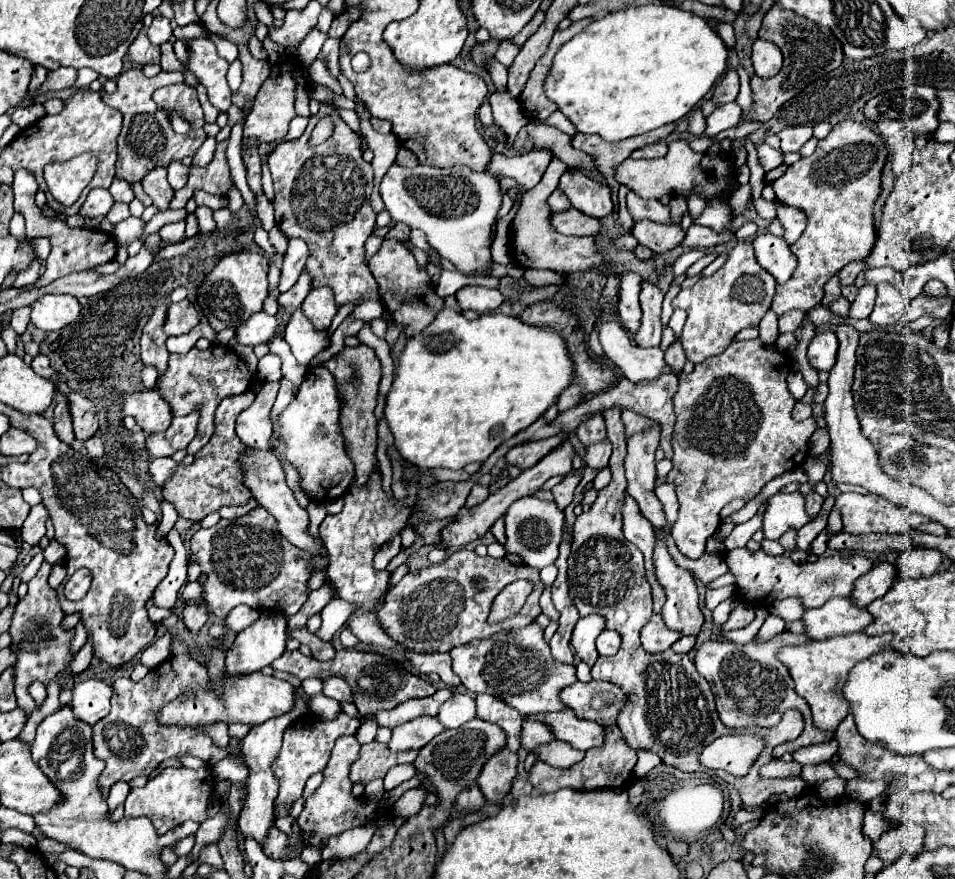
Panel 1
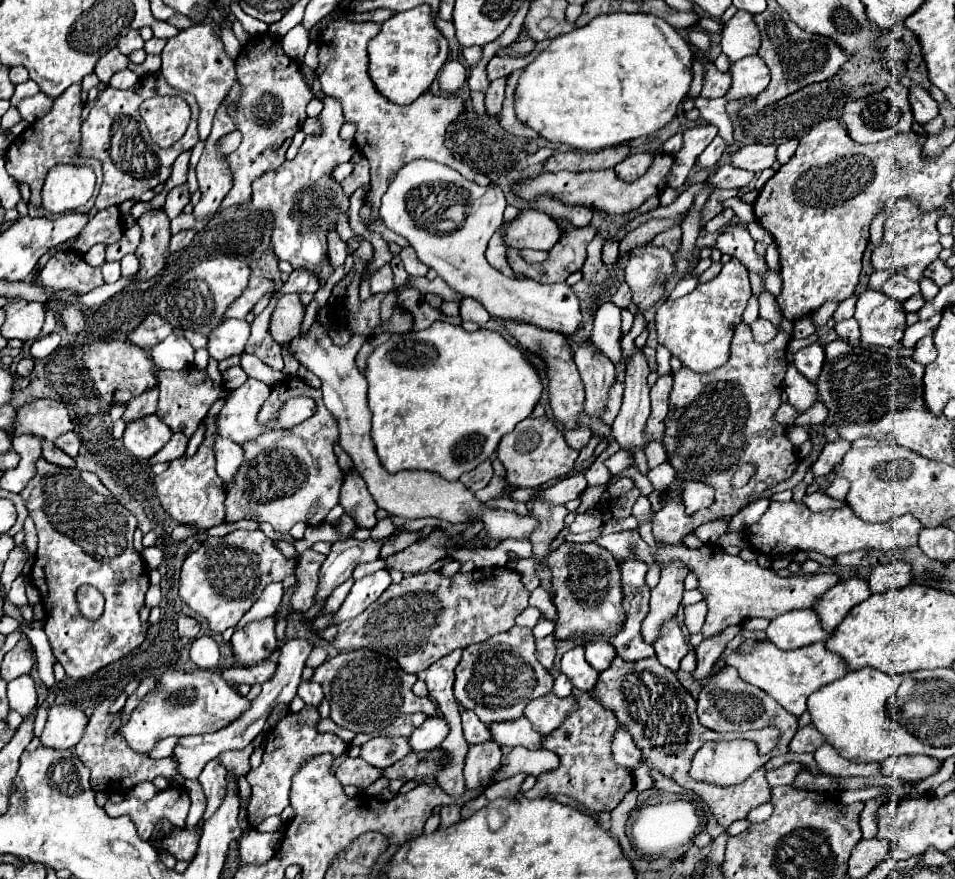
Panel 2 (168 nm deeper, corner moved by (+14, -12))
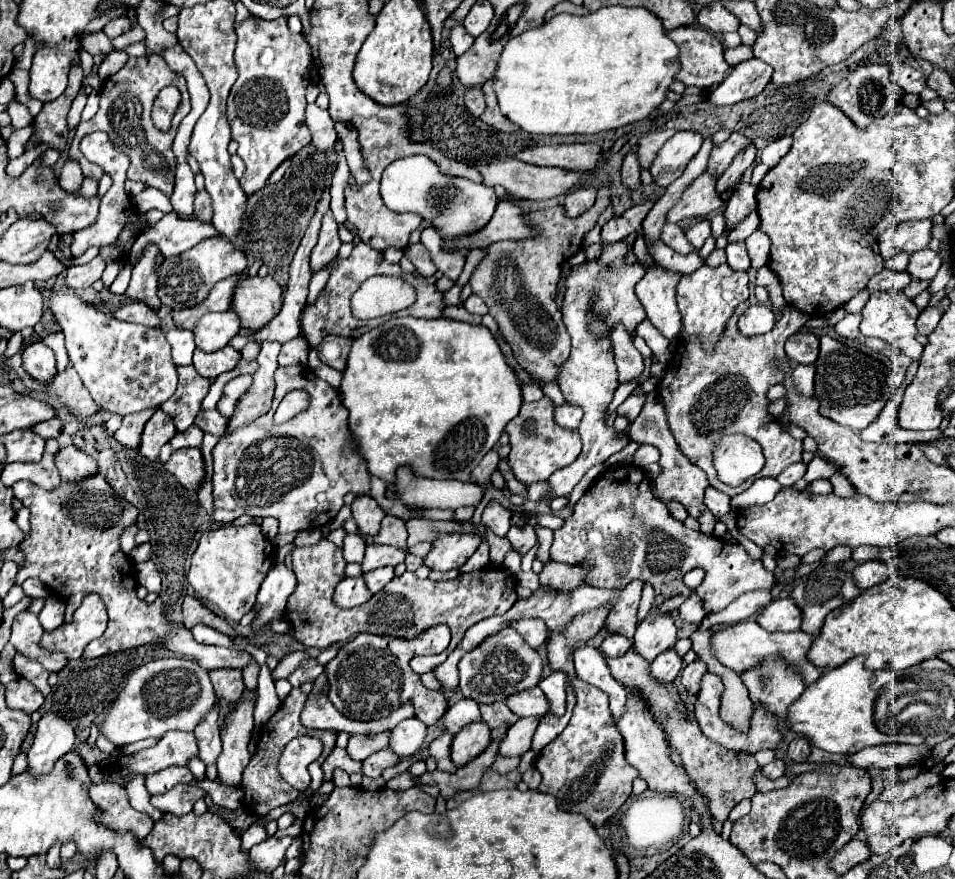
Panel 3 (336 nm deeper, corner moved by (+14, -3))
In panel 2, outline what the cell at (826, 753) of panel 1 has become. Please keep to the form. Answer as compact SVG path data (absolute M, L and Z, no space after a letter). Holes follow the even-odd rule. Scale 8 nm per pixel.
M791 762L791 764L783 764L771 772L767 772L767 782L771 786L781 786L781 784L793 784L795 778L799 776L799 772L805 768L805 764L801 762Z

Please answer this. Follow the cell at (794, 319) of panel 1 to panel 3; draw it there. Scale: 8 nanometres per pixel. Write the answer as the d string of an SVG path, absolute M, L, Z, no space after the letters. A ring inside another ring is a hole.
M751 305L743 315L741 319L737 321L737 327L743 335L751 337L751 335L761 335L761 333L767 333L771 331L775 325L775 313L771 311L771 307L767 305Z

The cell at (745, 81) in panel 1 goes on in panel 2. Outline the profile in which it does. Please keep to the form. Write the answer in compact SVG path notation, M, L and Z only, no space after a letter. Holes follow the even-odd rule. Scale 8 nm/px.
M735 12L735 16L723 26L721 48L727 54L729 62L741 60L759 50L759 30L749 12Z

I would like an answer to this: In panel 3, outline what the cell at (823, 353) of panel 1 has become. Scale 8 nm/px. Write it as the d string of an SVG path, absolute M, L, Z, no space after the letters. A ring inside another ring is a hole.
M797 333L791 335L785 343L785 353L793 363L811 365L817 361L819 355L819 337L813 333Z

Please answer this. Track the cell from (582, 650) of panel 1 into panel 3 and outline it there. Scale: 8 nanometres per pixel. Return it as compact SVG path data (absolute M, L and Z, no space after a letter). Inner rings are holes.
M583 645L583 647L579 647L575 651L573 661L575 661L575 671L577 671L579 679L583 679L585 683L589 683L589 685L593 685L593 687L597 687L597 689L601 689L601 691L605 691L609 695L611 715L617 721L625 711L627 691L609 673L605 657L595 647Z

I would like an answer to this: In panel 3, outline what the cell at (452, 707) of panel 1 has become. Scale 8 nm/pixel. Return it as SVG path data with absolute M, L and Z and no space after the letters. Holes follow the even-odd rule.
M411 717L401 721L397 727L391 729L389 749L399 757L411 757L421 749L421 743L427 735L427 725L419 719Z

